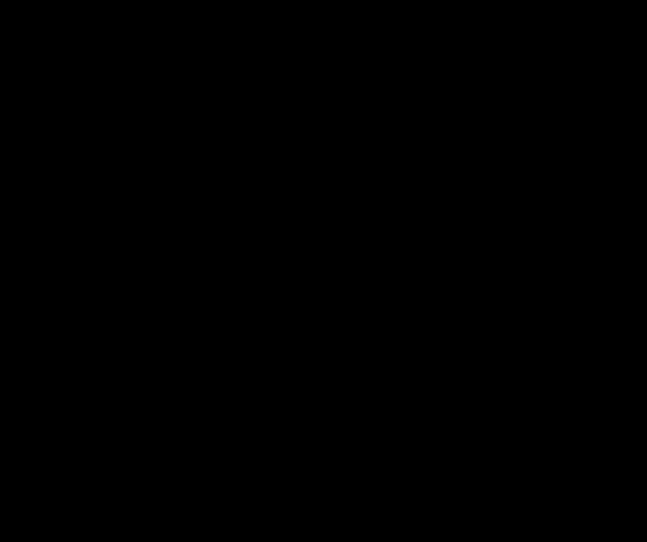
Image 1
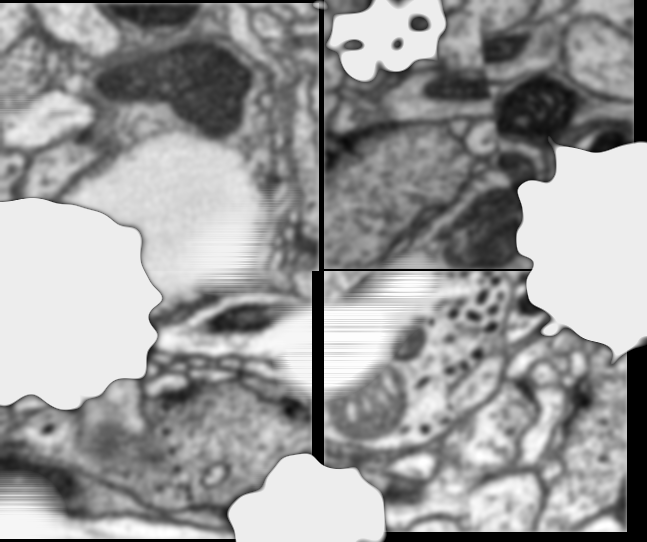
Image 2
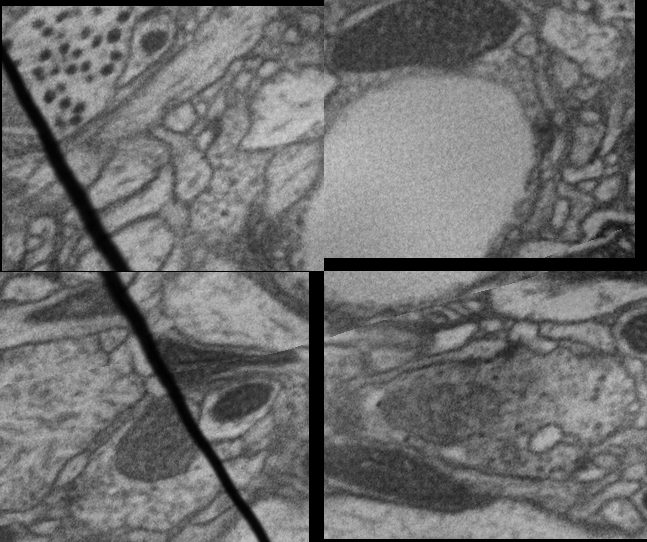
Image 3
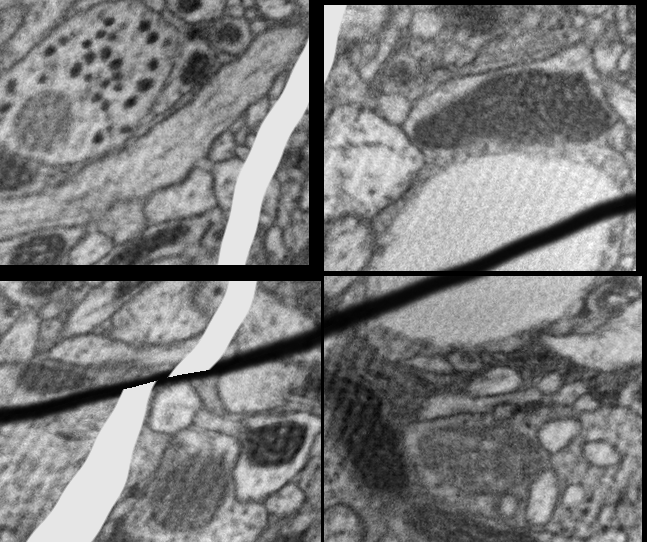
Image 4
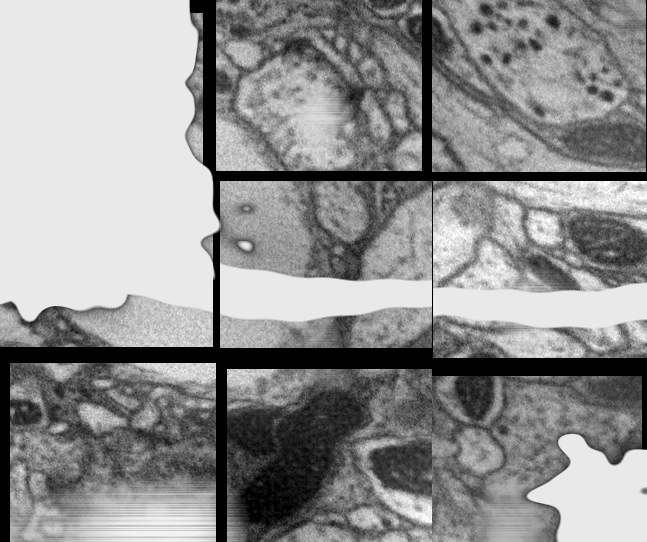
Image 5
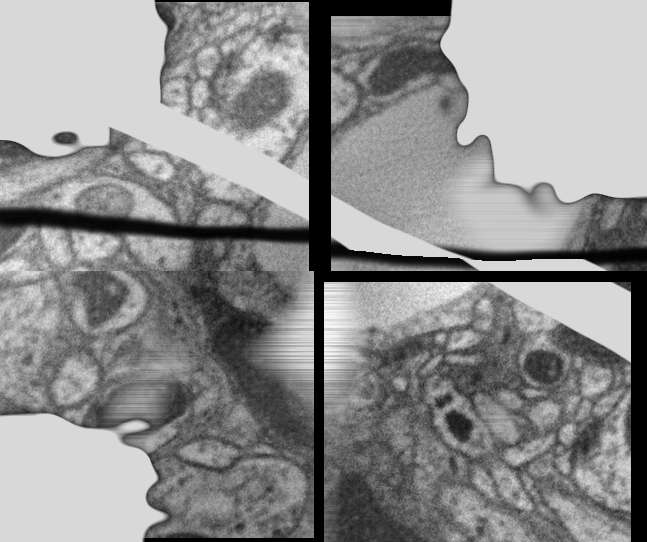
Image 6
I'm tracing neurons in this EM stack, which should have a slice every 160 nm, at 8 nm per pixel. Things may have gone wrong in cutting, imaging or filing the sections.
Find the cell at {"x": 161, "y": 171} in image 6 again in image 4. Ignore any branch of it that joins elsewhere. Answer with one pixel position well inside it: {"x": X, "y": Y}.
{"x": 198, "y": 194}

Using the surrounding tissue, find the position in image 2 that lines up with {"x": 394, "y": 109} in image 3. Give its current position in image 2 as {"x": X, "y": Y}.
{"x": 140, "y": 149}

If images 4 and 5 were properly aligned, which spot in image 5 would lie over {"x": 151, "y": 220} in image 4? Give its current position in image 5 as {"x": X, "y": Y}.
{"x": 475, "y": 196}

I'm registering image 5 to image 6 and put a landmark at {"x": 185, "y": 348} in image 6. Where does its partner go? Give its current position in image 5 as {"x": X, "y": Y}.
{"x": 390, "y": 420}

